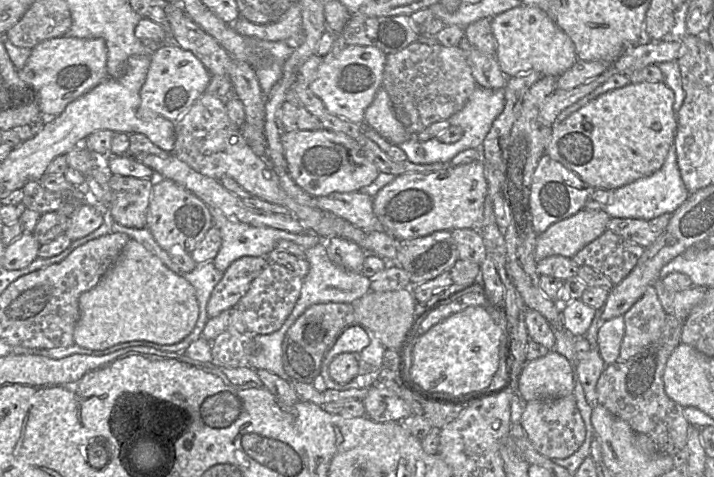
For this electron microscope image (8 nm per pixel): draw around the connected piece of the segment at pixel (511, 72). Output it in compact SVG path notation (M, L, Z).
M521 5L494 16L491 18L491 29L496 40L495 57L507 78L532 71L559 77L578 60L570 37L536 6Z

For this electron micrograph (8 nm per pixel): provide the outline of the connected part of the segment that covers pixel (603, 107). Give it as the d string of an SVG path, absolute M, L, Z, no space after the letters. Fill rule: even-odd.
M662 82L628 84L608 91L568 118L552 126L552 135L545 153L573 171L594 188L615 190L659 170L674 143L677 115L673 110L674 93Z

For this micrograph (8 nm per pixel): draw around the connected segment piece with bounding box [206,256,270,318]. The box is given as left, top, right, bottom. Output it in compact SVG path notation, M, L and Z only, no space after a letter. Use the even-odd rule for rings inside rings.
M241 257L230 264L214 287L207 303L209 318L235 307L245 295L253 279L269 264L268 257Z

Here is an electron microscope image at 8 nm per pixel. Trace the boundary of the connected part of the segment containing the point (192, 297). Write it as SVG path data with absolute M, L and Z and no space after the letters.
M130 239L97 285L81 294L79 320L74 328L73 339L78 346L97 351L133 340L144 340L161 345L175 344L192 332L198 316L199 306L195 288L186 279L167 268L145 246Z

